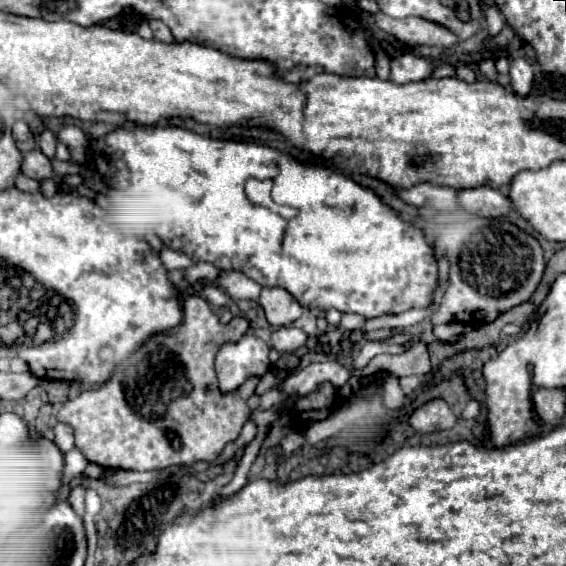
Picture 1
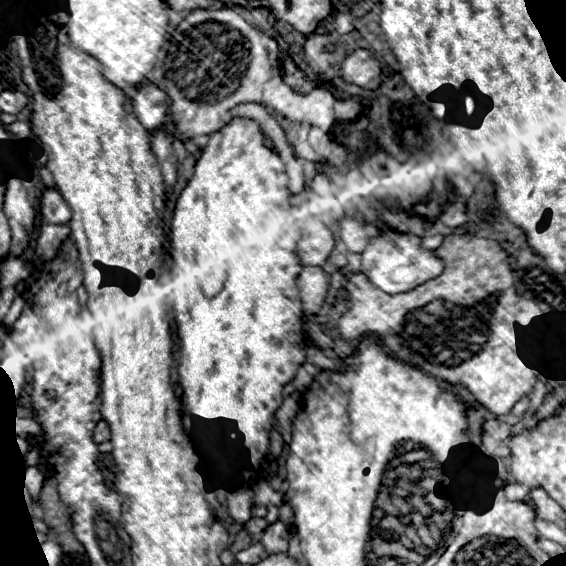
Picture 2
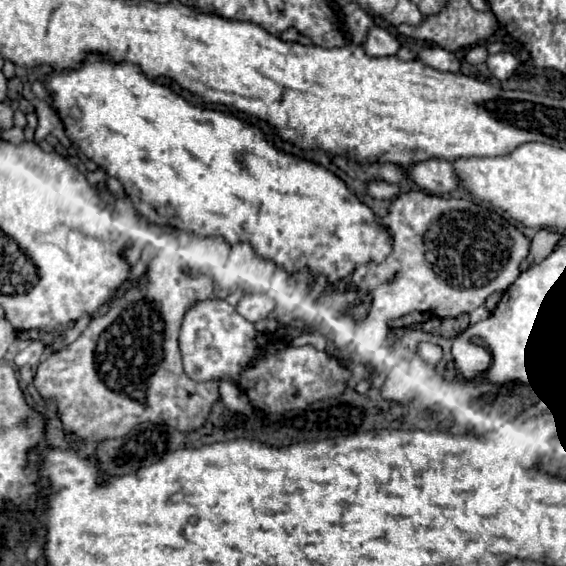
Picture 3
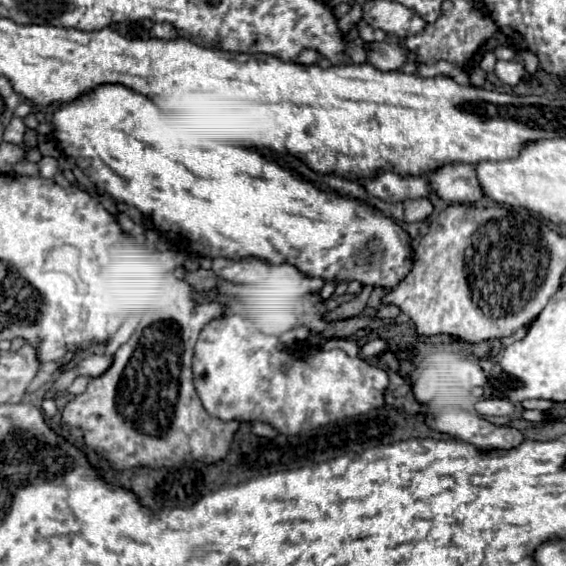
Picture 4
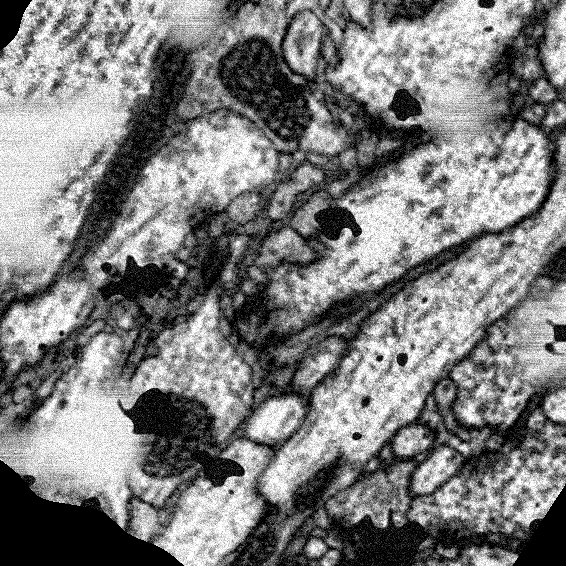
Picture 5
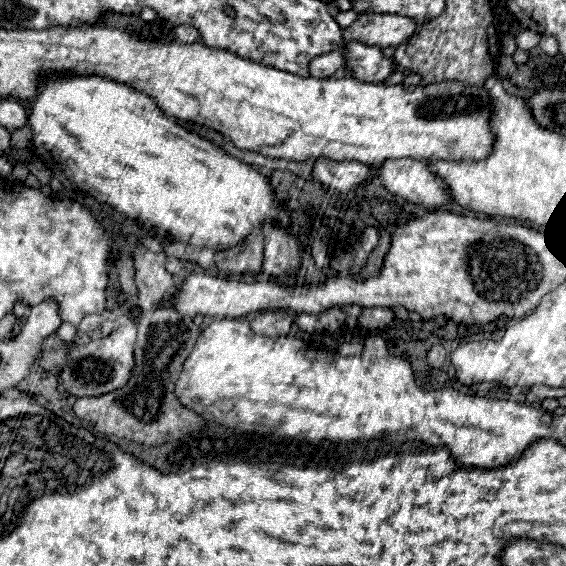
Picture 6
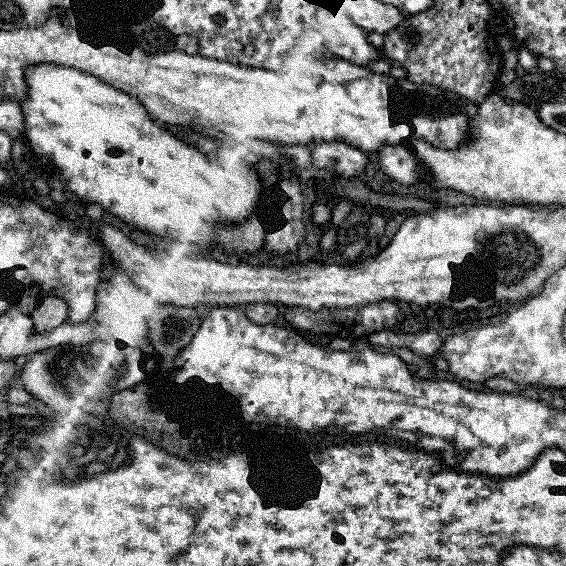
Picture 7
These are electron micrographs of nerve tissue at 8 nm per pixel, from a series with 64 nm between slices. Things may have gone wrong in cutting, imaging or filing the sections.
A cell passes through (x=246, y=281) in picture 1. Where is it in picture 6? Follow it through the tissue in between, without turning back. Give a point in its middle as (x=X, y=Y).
(x=247, y=258)

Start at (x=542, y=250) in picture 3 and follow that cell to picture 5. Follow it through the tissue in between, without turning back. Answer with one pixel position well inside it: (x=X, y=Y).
(x=143, y=527)

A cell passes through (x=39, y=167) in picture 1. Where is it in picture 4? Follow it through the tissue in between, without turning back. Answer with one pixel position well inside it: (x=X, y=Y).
(x=8, y=156)

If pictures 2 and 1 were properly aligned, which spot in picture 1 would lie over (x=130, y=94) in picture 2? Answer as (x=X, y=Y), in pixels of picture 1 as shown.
(x=490, y=184)

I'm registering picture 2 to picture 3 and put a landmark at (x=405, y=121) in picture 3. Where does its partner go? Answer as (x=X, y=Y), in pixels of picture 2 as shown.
(x=111, y=164)

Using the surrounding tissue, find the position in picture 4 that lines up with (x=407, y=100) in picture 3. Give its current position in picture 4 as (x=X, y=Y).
(x=430, y=115)

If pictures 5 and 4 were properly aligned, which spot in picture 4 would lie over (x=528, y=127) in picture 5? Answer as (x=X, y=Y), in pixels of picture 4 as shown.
(x=49, y=126)

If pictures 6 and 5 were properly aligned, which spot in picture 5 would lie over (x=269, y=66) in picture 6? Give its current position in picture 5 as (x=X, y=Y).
(x=471, y=345)

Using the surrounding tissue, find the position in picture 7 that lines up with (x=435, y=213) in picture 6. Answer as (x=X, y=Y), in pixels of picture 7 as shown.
(x=442, y=205)

